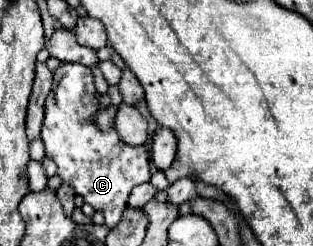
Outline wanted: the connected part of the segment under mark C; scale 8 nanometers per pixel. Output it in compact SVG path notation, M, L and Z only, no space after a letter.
M61 63L57 71L53 73L53 87L45 103L45 121L41 139L45 143L45 155L57 165L57 175L63 183L67 183L77 195L83 197L85 203L89 203L95 211L105 215L105 227L113 229L123 215L127 197L135 185L141 185L149 181L149 147L131 147L123 143L115 129L103 133L95 127L95 113L99 109L97 103L97 91L93 85L93 73L91 69L79 65L79 63Z

